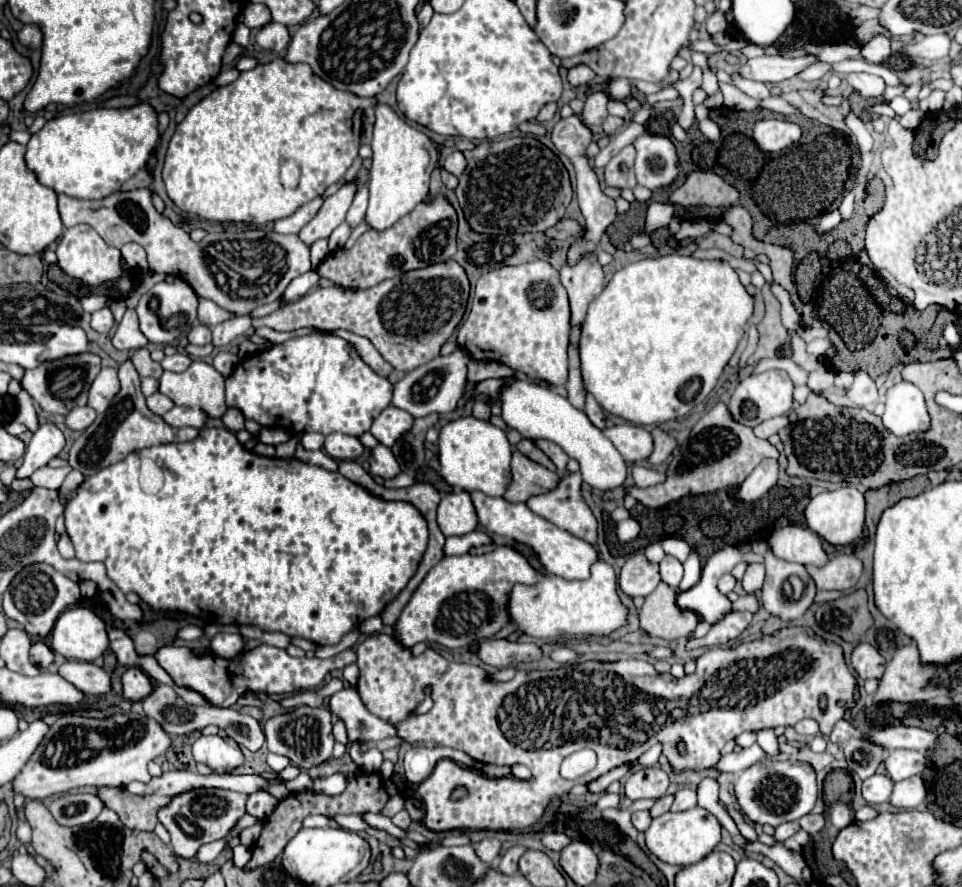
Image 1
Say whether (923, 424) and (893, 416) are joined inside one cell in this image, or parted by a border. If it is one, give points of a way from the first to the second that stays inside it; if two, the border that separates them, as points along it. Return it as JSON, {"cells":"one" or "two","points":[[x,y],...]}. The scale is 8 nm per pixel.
{"cells":"one","points":[[908,418]]}

